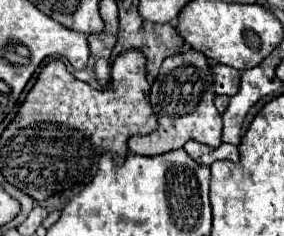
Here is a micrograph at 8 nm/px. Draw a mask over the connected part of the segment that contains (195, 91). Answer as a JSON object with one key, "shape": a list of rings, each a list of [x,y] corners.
{"shape":[[[189,50],[185,54],[169,56],[159,76],[155,78],[149,94],[149,102],[153,106],[155,116],[159,118],[159,128],[145,136],[131,136],[129,138],[129,150],[141,156],[155,156],[169,150],[183,148],[187,140],[197,140],[203,144],[211,144],[217,148],[221,144],[221,114],[217,112],[213,100],[215,100],[215,84],[213,84],[213,72],[209,58],[203,52]]]}

